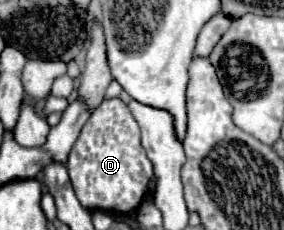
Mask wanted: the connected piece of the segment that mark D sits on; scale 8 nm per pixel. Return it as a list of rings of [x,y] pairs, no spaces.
[[[120,97],[104,99],[90,115],[78,143],[68,155],[68,175],[74,193],[84,209],[102,209],[112,213],[132,213],[144,201],[150,179],[154,177],[154,165],[142,151],[138,123],[130,115],[130,109]]]

